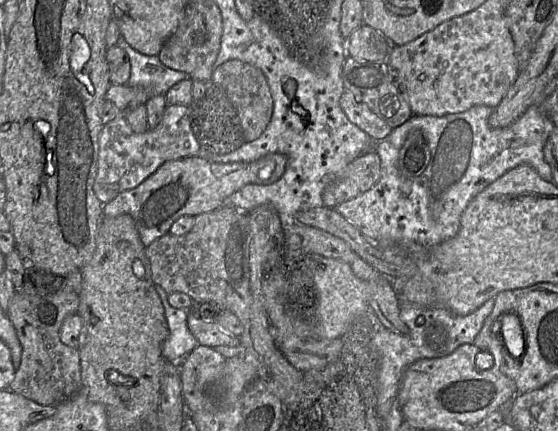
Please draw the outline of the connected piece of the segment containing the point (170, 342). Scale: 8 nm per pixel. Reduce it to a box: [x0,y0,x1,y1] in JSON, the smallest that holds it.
[155,285,199,367]

